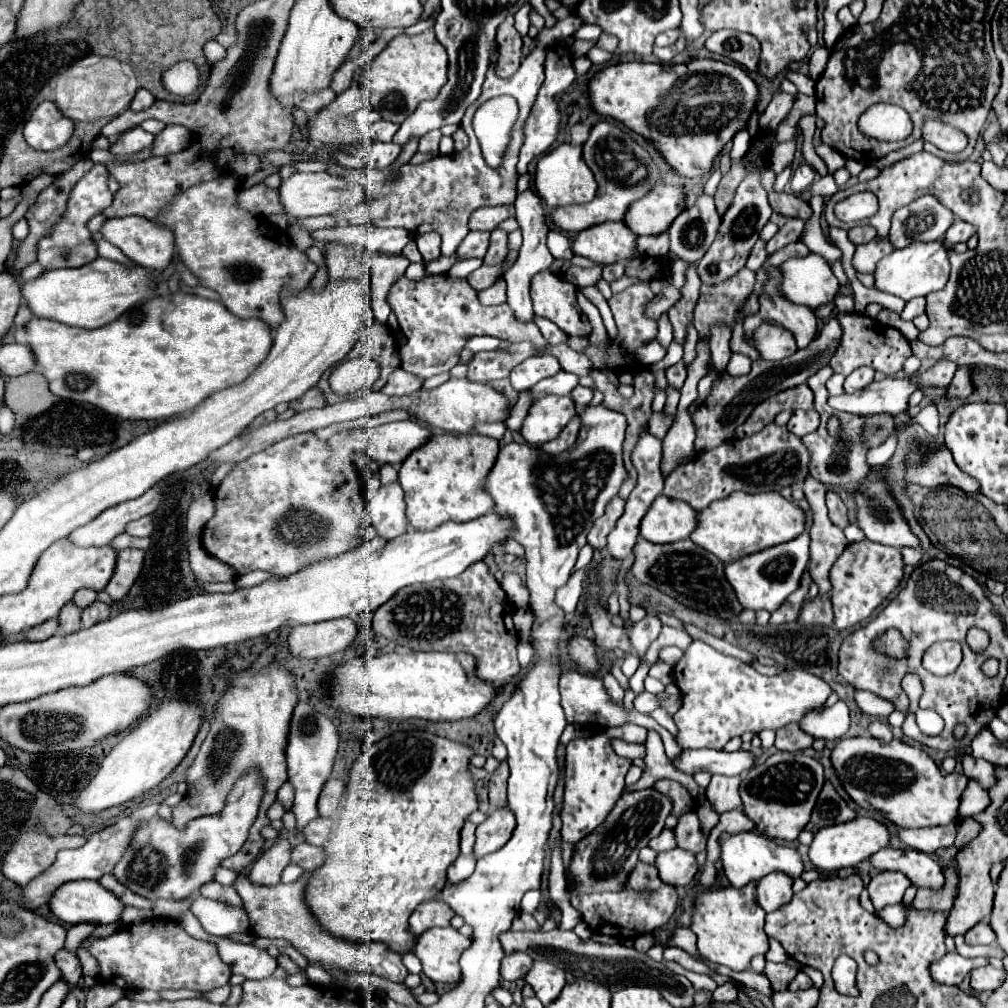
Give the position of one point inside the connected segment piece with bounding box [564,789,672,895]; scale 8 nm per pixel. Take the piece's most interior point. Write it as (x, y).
(602, 860)

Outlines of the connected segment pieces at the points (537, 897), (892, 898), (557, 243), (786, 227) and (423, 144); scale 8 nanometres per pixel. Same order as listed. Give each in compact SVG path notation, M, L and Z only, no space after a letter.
M534 889L534 891L530 891L530 893L524 895L524 899L522 899L522 907L520 907L520 909L526 911L526 913L534 913L534 911L538 909L540 901L542 901L540 889Z
M882 871L870 879L866 889L874 903L874 909L880 911L886 905L902 903L902 895L908 887L910 887L910 881L899 871Z
M551 229L547 235L546 244L555 259L572 259L571 243L562 232Z
M788 219L788 221L778 229L778 233L766 243L768 253L772 255L772 253L776 253L776 249L782 249L782 247L786 247L788 243L798 241L802 229L804 229L804 221L802 221L802 219Z
M432 131L432 133L426 133L420 143L418 143L418 153L430 153L430 155L440 155L438 151L438 143L440 143L440 137L442 133L440 131Z

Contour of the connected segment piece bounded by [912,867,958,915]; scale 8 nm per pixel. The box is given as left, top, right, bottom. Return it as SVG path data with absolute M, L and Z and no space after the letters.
M950 867L946 873L946 885L944 885L944 891L940 893L932 893L932 891L918 891L914 901L912 901L912 907L914 909L926 909L926 911L940 911L940 913L948 913L950 911L950 905L954 903L954 887L958 885L958 873L956 873L956 867Z

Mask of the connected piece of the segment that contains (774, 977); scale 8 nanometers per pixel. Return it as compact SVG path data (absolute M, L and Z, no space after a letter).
M766 963L764 975L772 981L774 991L786 991L790 981L796 977L796 969L784 965L784 963Z

